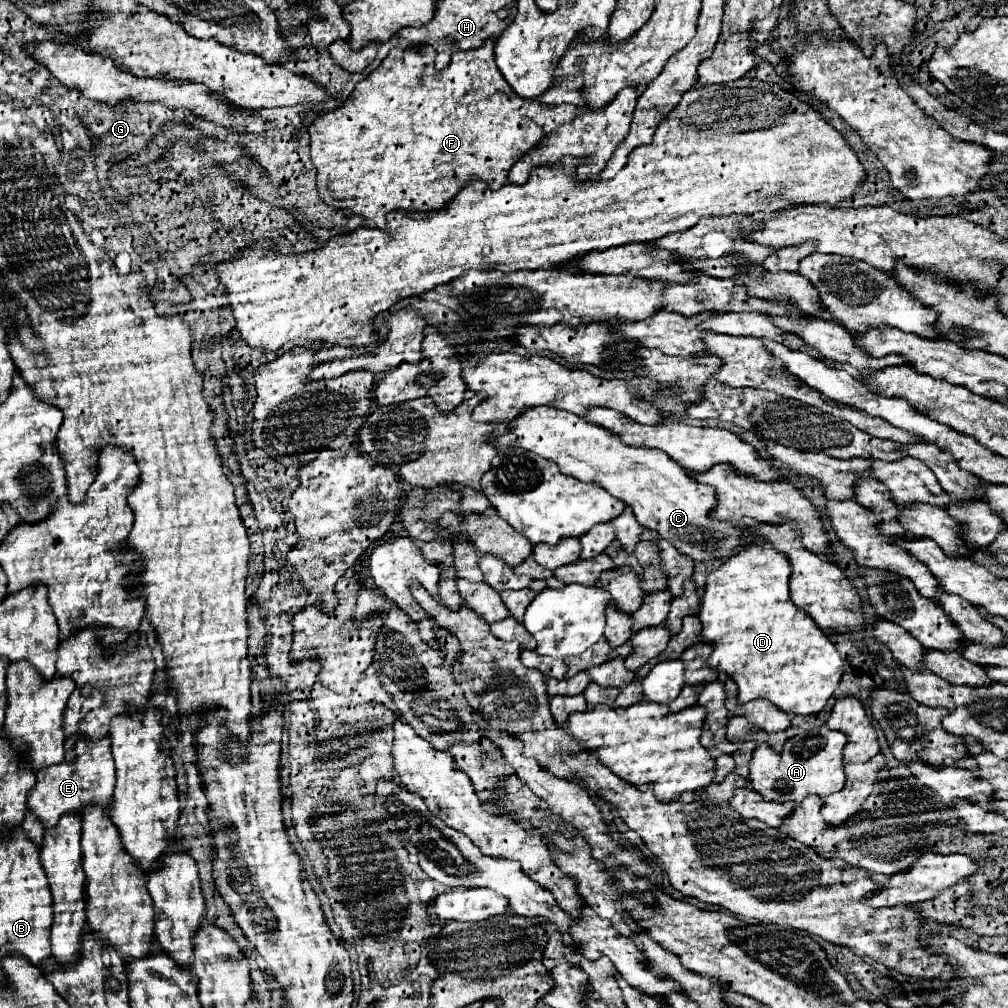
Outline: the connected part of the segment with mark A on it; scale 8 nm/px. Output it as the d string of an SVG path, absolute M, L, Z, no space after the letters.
M821 727L821 733L803 731L797 737L785 741L781 753L773 753L767 743L759 743L749 761L751 787L761 793L765 801L777 803L803 803L807 795L817 795L821 799L837 793L845 785L843 773L843 757L841 749L847 743L847 737L841 731L833 731L829 727Z

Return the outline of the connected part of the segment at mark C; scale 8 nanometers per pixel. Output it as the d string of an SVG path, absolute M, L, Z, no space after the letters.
M531 407L509 421L505 435L491 437L489 441L497 449L523 447L545 459L553 459L565 475L601 485L613 497L629 505L641 525L655 529L677 551L695 561L731 557L737 553L733 549L743 547L743 539L739 535L733 533L729 539L723 539L727 525L723 527L707 517L707 513L715 507L713 487L693 481L683 467L679 467L679 463L663 451L627 445L617 433L589 423L575 413L565 413L553 407Z

